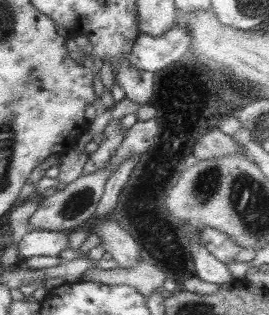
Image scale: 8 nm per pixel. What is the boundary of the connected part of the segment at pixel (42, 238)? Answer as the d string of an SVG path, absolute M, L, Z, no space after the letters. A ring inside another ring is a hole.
M32 230L17 243L19 254L25 258L36 255L58 257L70 245L69 233L70 231Z

